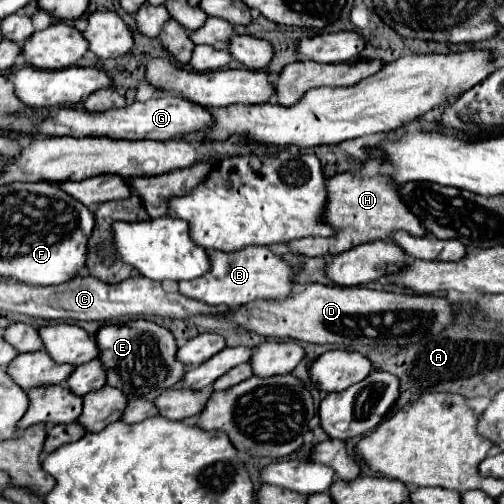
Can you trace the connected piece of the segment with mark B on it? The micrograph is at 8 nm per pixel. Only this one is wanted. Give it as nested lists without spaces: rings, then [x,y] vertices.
[[[246,246],[244,250],[236,252],[212,250],[208,252],[208,258],[210,258],[208,274],[202,274],[194,280],[178,282],[182,296],[200,300],[208,306],[238,308],[256,298],[284,298],[292,290],[292,268],[264,246]]]

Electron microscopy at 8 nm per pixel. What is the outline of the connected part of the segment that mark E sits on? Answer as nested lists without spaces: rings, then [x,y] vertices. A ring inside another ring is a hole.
[[[148,320],[102,326],[96,334],[96,344],[100,346],[100,360],[106,368],[106,384],[122,390],[128,398],[154,400],[164,390],[176,386],[188,370],[188,366],[176,358],[178,346],[172,332]]]

